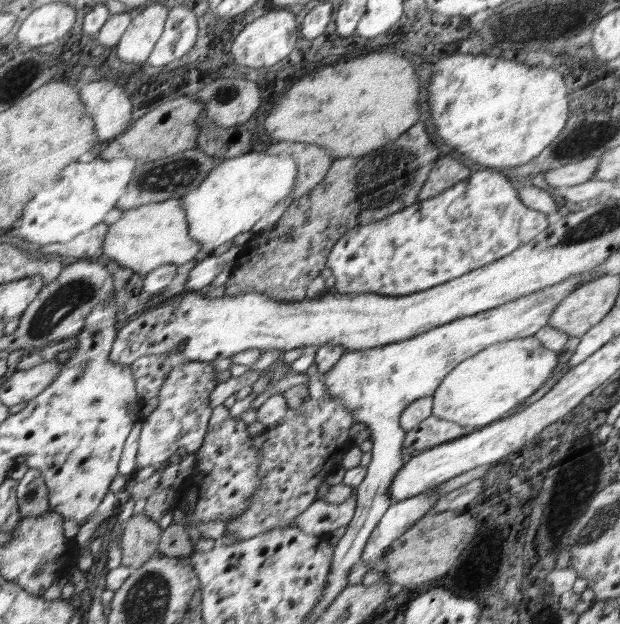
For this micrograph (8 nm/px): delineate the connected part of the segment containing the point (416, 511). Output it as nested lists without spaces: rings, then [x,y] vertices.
[[[432,488],[409,499],[393,502],[393,506],[385,512],[377,528],[370,535],[361,556],[369,570],[377,570],[382,565],[382,556],[386,554],[390,543],[400,538],[402,533],[430,512],[438,498],[440,496],[436,494],[436,488]]]

